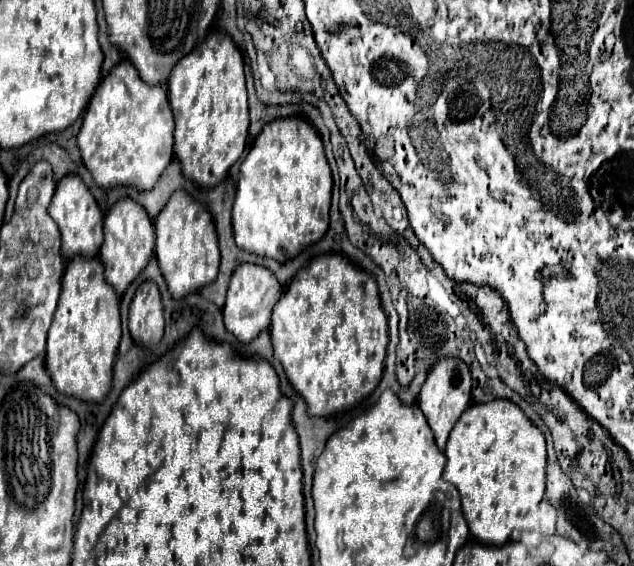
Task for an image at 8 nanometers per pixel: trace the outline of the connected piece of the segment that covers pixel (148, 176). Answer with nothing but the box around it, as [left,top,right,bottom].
[77,60,173,190]

